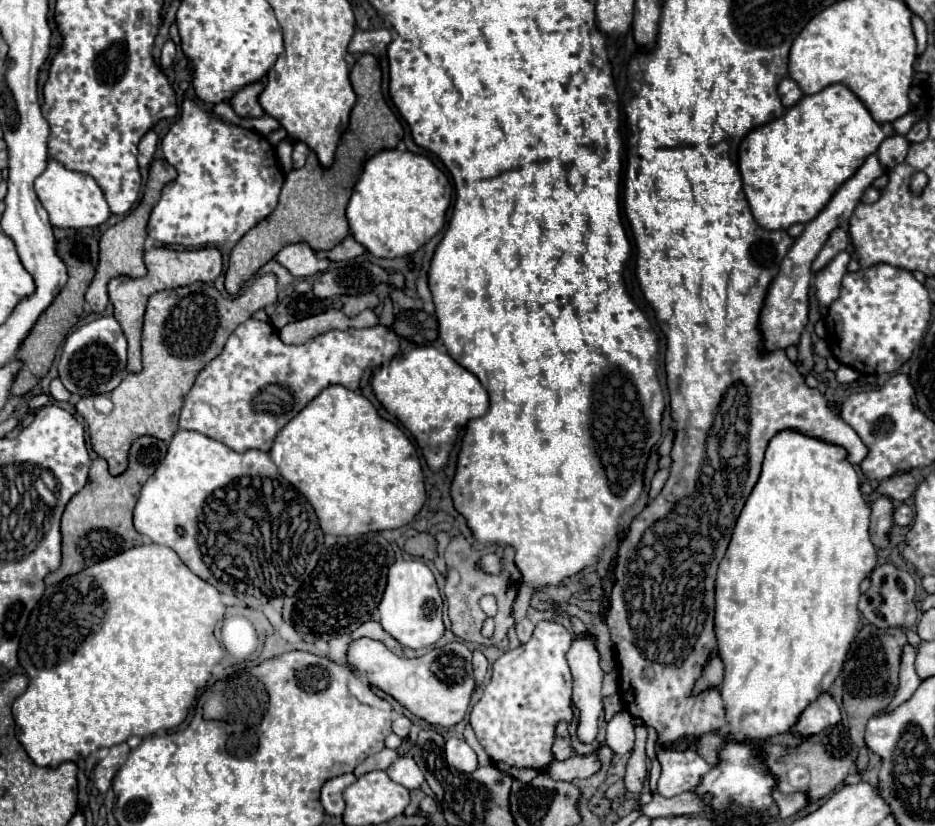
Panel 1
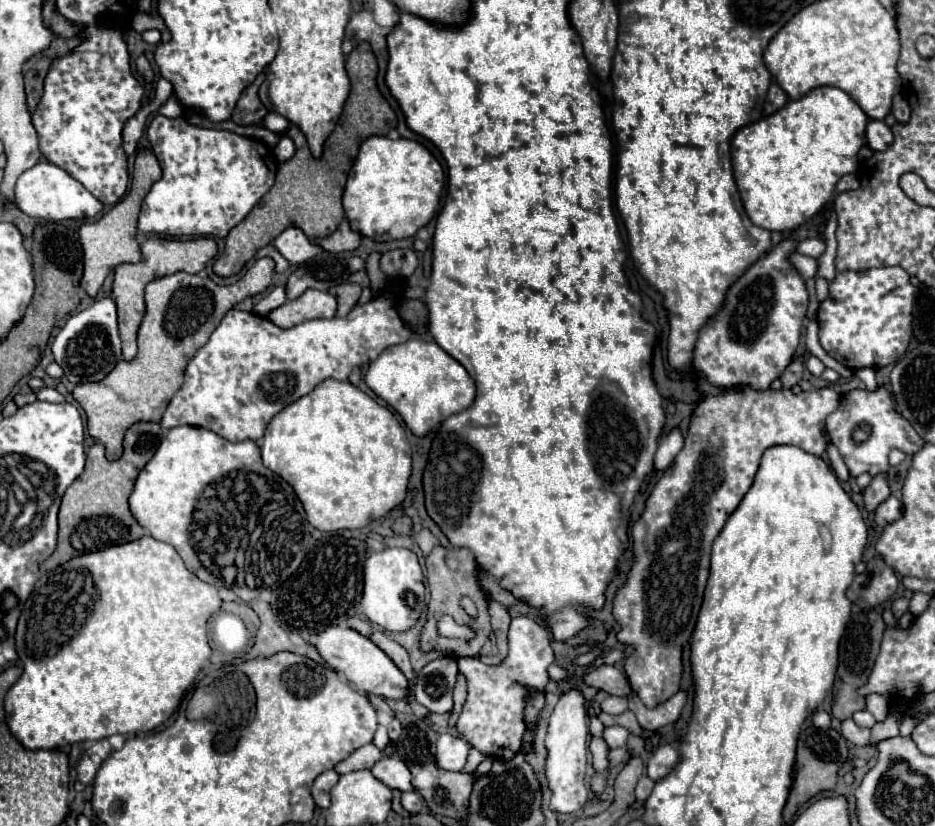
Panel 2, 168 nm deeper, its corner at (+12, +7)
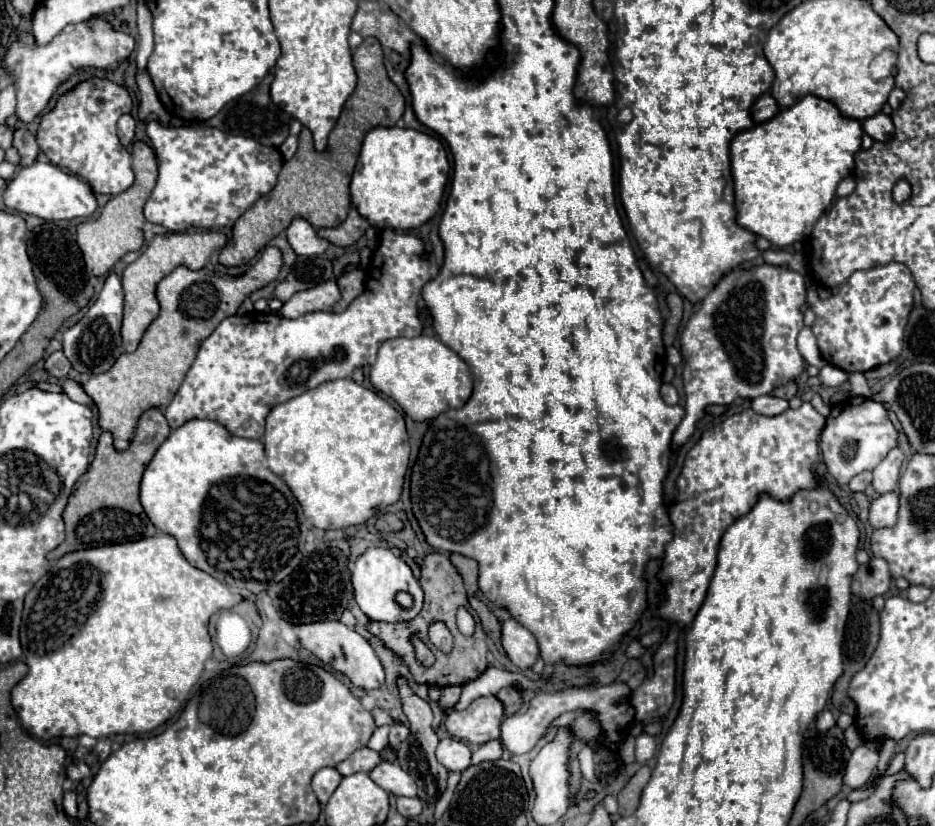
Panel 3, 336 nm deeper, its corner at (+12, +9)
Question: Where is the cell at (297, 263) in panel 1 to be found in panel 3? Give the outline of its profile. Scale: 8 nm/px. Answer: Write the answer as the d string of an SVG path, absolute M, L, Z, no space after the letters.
M294 218L286 230L288 242L300 256L318 256L328 248L328 240L320 238L312 224L304 218Z

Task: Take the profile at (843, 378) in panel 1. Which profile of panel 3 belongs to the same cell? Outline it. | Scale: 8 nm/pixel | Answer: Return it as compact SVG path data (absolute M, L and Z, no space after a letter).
M826 364L826 366L820 370L818 378L820 378L820 382L822 382L824 386L836 388L836 386L842 386L842 384L848 380L848 372L844 372L842 368L836 368L836 366L832 366L832 364Z

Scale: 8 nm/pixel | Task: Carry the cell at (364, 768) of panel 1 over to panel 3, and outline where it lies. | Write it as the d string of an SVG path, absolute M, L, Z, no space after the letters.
M360 748L352 756L348 756L344 762L340 762L336 766L336 770L342 776L350 776L350 774L356 774L356 772L370 772L372 768L378 766L378 762L380 762L378 752L374 752L370 748Z

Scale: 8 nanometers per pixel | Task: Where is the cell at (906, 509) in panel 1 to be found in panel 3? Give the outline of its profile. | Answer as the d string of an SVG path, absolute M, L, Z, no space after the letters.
M886 492L870 502L868 522L872 528L886 528L896 524L896 514L898 514L898 494Z

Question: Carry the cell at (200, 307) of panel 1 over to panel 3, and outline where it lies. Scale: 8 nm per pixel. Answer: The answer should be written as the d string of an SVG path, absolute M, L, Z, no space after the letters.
M268 246L260 260L242 276L226 278L218 276L212 270L190 270L178 266L158 284L160 314L144 332L140 346L132 354L122 354L116 364L92 376L84 390L98 406L98 424L102 430L114 434L114 448L126 450L134 436L138 418L148 408L168 406L184 382L186 372L190 370L200 344L214 332L214 328L228 316L234 316L238 306L254 290L264 288L274 282L282 268L282 252L274 246Z

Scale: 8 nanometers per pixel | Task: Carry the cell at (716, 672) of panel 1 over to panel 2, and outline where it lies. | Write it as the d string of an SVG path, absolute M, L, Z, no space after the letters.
M680 690L680 692L676 692L670 700L666 700L664 704L660 704L660 706L654 708L654 710L650 710L650 708L646 708L646 706L640 702L640 698L632 692L632 694L628 696L628 702L630 702L628 708L636 714L638 724L640 724L642 728L662 728L662 726L666 726L666 724L670 724L670 722L676 722L682 706L686 704L686 696L688 696L688 694L686 694L684 690Z

